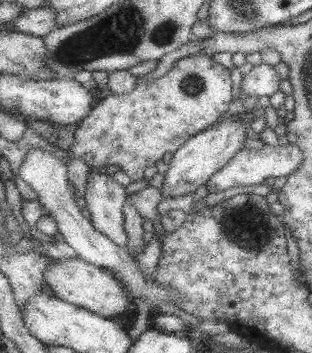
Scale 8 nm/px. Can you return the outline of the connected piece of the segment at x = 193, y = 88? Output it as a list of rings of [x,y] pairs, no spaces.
[[[196,54],[181,58],[172,69],[160,79],[145,81],[138,79],[137,86],[125,95],[107,96],[93,112],[74,128],[71,153],[77,159],[86,161],[92,167],[118,165],[131,181],[145,179],[145,171],[163,161],[167,153],[175,154],[191,137],[219,121],[233,101],[233,81],[231,71],[215,63],[211,56]]]

